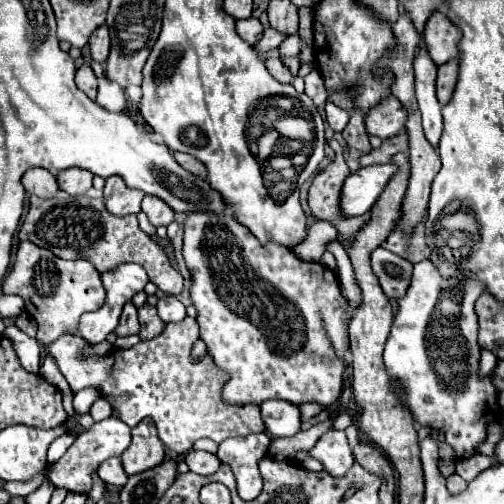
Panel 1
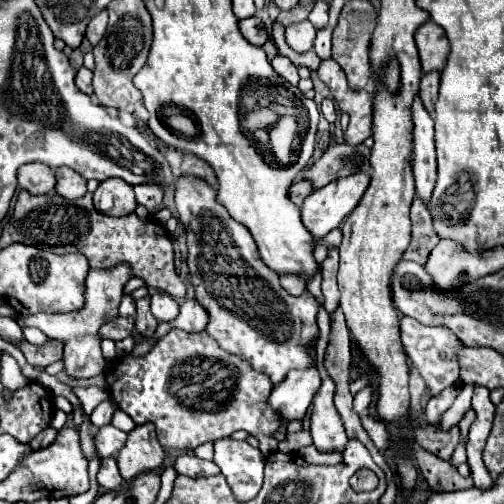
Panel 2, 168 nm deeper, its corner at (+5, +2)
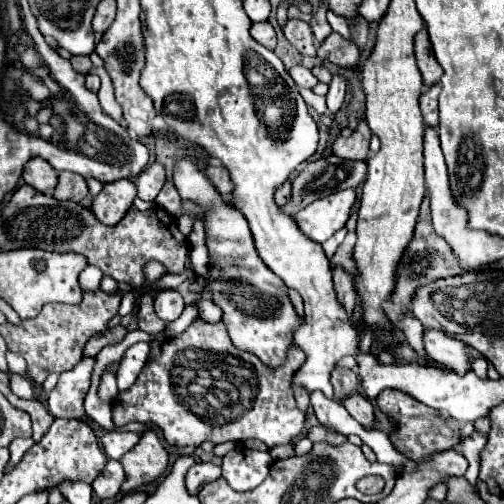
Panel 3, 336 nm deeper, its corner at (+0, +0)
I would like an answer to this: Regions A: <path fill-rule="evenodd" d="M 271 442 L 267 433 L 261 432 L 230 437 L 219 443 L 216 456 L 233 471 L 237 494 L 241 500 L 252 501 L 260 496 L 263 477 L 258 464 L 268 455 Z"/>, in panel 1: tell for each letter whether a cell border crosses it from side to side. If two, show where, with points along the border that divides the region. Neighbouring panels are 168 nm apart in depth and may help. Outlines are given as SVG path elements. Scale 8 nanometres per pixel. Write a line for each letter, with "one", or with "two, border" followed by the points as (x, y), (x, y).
A: one

